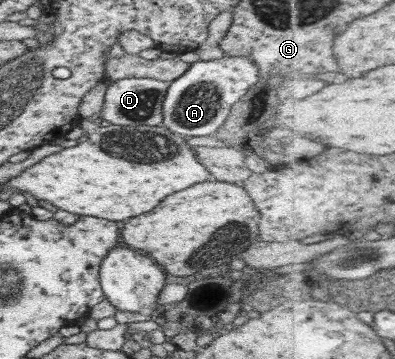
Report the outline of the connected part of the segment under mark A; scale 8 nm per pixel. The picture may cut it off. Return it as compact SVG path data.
M224 55L219 59L195 61L169 83L162 100L161 125L184 137L213 135L225 120L229 108L260 76L257 65L247 56Z

